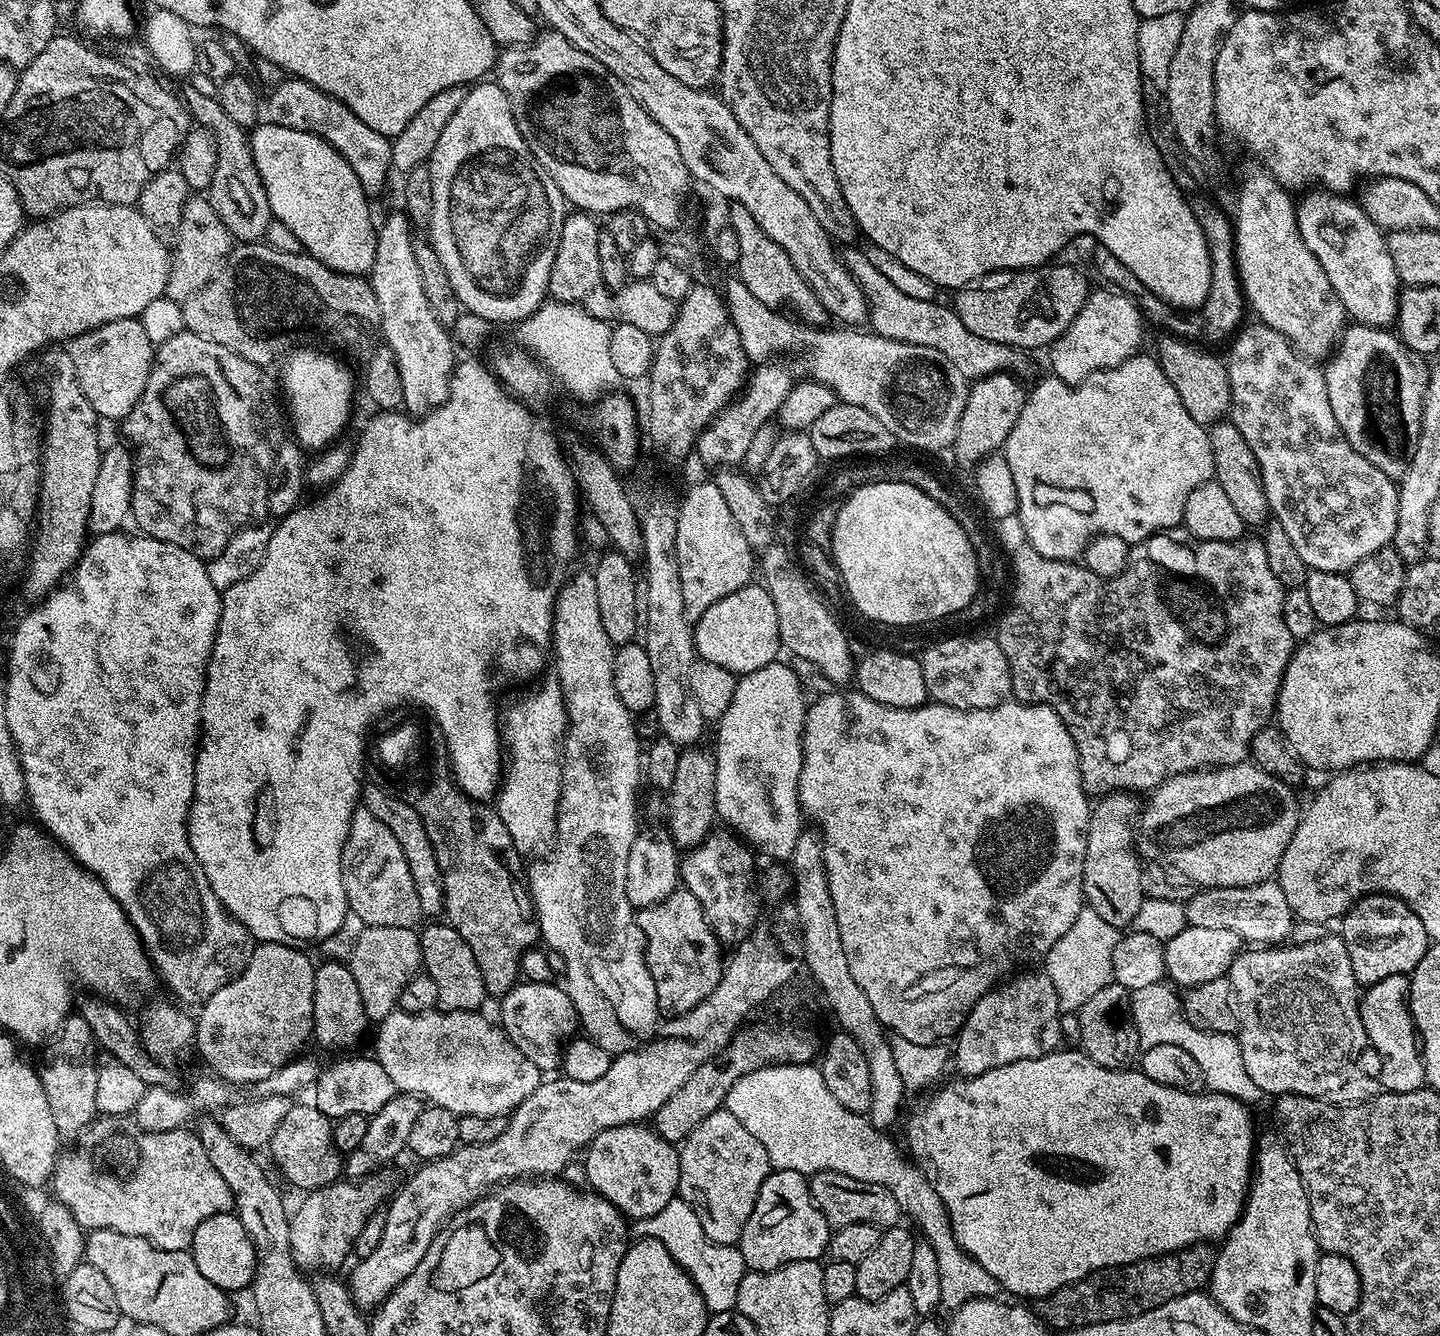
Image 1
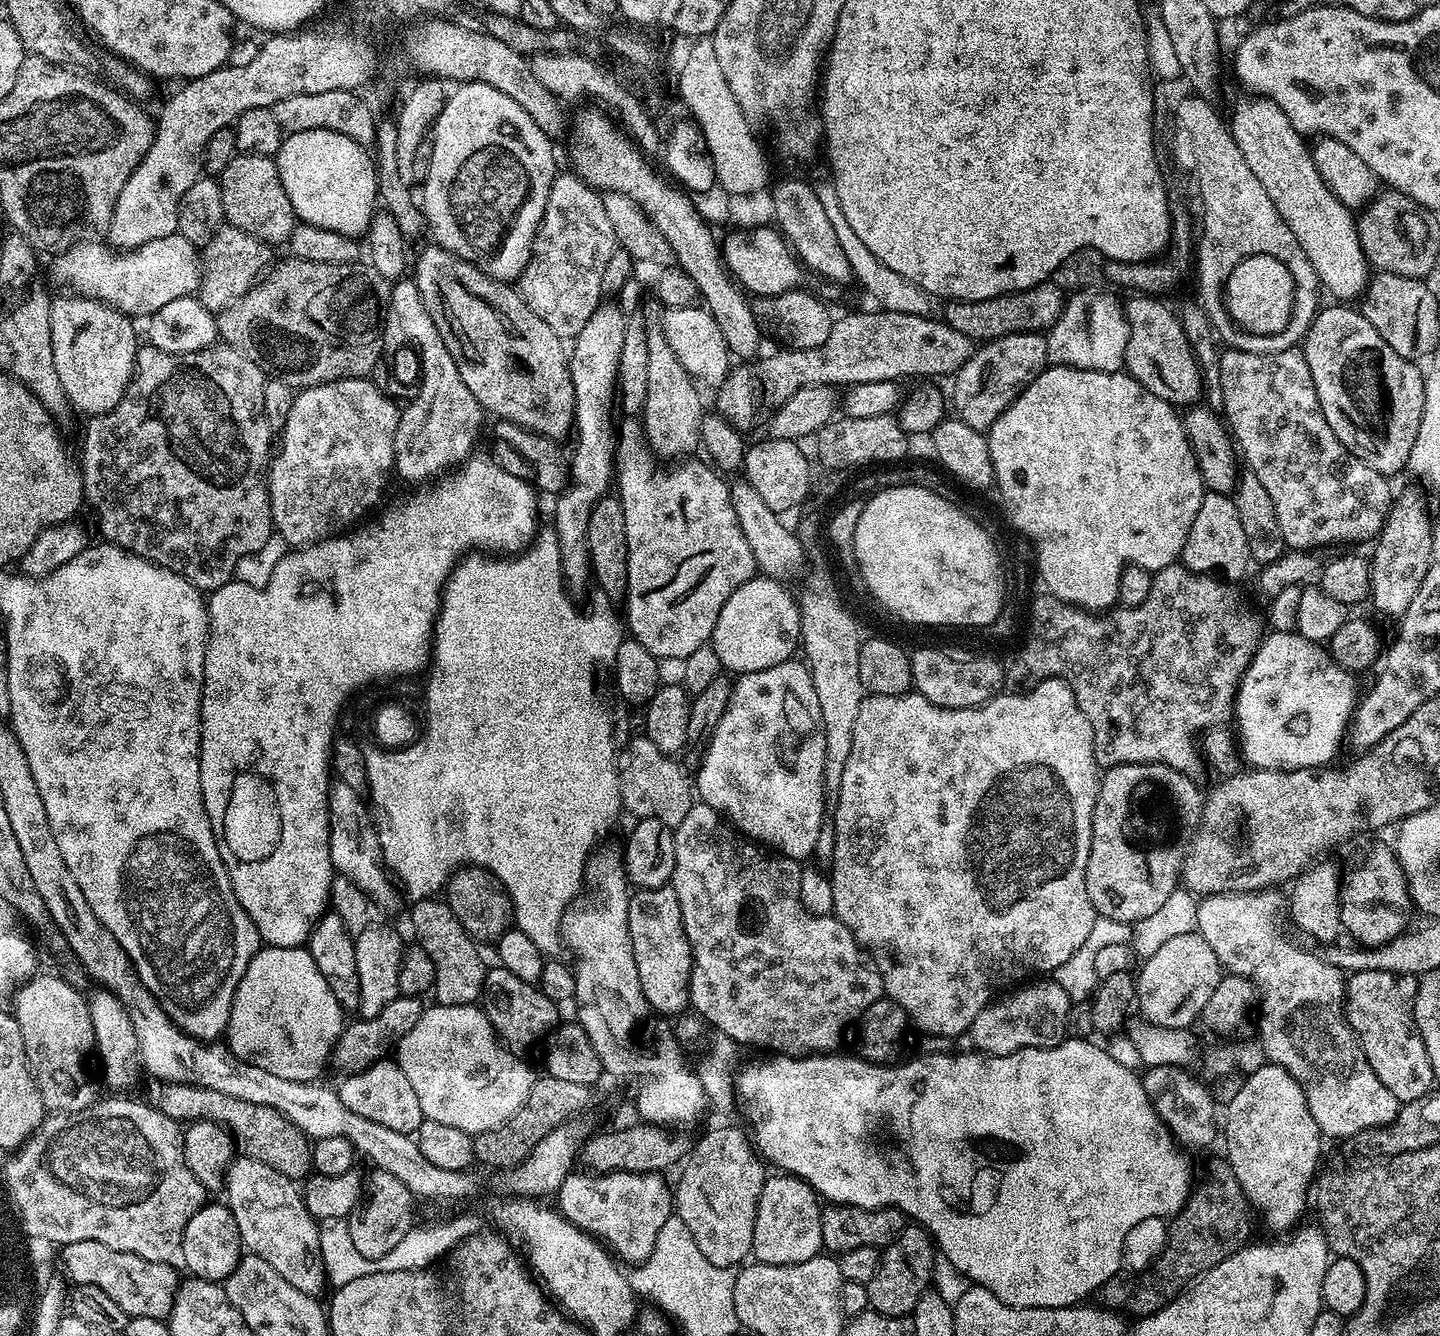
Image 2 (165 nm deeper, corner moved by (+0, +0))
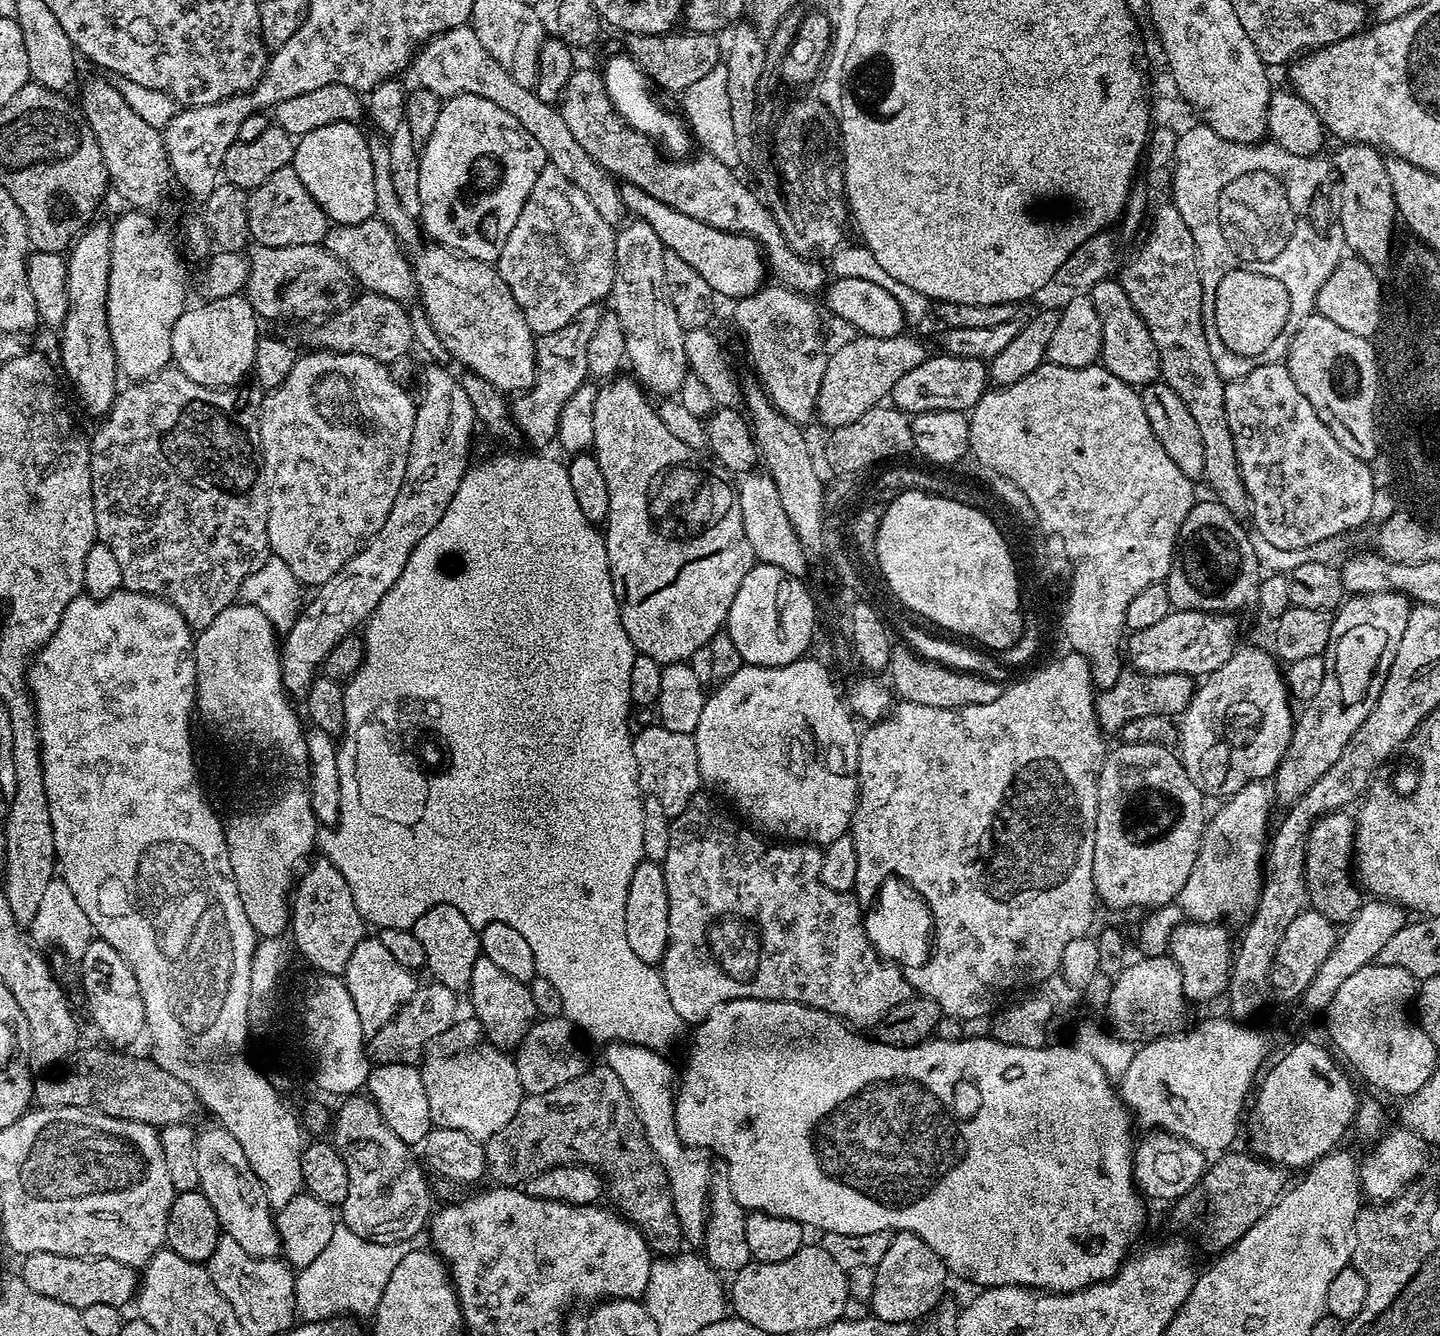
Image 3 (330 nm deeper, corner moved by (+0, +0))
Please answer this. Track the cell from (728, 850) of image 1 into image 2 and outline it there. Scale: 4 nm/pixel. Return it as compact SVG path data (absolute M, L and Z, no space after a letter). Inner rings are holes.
M703 802L693 803L690 814L682 818L680 825L672 833L674 838L674 874L670 886L678 894L678 902L682 910L682 922L686 930L686 938L690 942L692 951L692 973L688 983L688 999L695 1015L703 1020L705 1025L711 1026L716 1032L726 1034L731 1040L741 1046L758 1044L768 1047L778 1054L798 1056L801 1054L828 1054L840 1044L844 1031L851 1029L859 1021L868 1007L885 995L884 981L879 971L864 965L860 957L861 945L857 944L854 934L835 915L815 916L805 908L800 901L800 869L801 861L791 860L789 856L769 854L761 850L753 841L745 838L721 813Z

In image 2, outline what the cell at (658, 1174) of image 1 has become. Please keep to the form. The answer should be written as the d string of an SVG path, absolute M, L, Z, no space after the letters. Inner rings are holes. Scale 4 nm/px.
M573 1170L556 1189L554 1207L580 1231L603 1241L628 1266L643 1265L651 1256L663 1223L674 1212L674 1192L664 1178L655 1172L589 1174L584 1170Z

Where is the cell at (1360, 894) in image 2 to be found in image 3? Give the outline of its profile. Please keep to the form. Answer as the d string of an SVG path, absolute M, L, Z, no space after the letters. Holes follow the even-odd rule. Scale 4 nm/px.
M1341 810L1320 817L1308 836L1308 846L1304 850L1304 877L1308 879L1308 899L1311 907L1337 926L1347 925L1348 921L1353 920L1362 903L1362 895L1360 896L1355 882L1352 881L1356 821L1351 815L1348 817L1348 814Z

